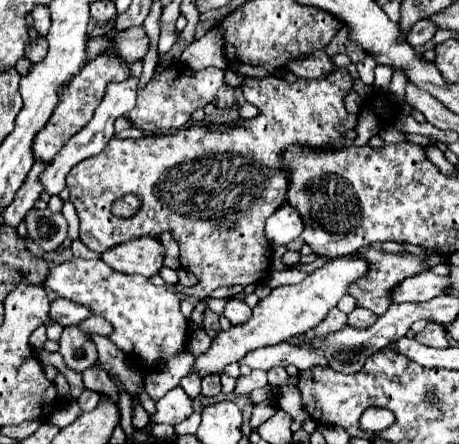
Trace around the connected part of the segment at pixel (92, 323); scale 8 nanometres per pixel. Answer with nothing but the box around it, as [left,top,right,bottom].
[77,317,111,337]

